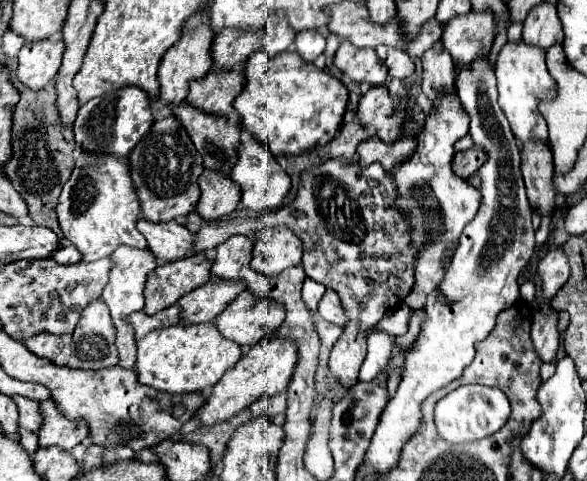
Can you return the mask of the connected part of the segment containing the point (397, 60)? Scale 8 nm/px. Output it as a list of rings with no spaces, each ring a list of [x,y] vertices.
[[[379,46],[377,54],[389,66],[389,78],[411,78],[413,76],[415,64],[407,52],[391,48],[391,46]]]

